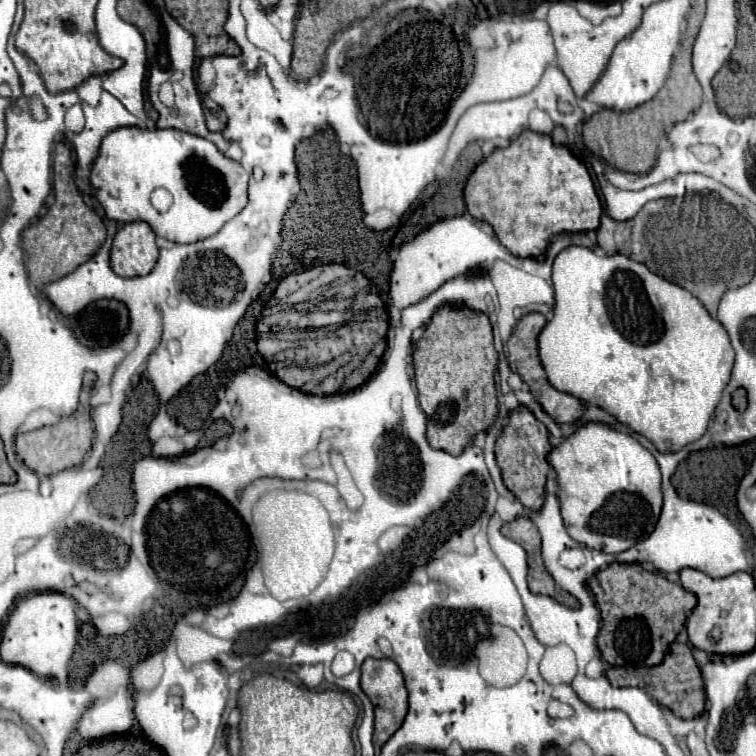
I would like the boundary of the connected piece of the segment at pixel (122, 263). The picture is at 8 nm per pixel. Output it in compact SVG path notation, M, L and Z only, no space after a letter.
M145 222L119 228L111 246L111 268L119 276L147 276L159 258L155 232Z

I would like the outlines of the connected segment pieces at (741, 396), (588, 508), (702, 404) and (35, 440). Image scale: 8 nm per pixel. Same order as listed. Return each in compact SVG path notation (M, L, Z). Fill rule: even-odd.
M737 388L733 394L731 394L731 404L735 410L743 412L747 408L747 392L743 388Z
M589 422L547 456L557 472L563 524L573 540L607 554L619 554L645 540L661 512L661 472L649 450L629 434Z
M569 246L555 258L553 288L555 316L539 334L539 356L551 386L603 408L653 442L659 452L667 452L665 440L671 440L675 452L699 440L729 382L735 358L719 320L711 318L691 292L649 272L645 264L623 254L605 256L583 246Z
M81 404L81 408L73 416L61 418L59 424L19 434L15 450L17 450L17 456L35 474L51 476L51 474L57 474L61 470L67 470L67 468L81 464L81 460L85 458L85 454L91 448L91 438L93 438L93 422L91 422L91 416L89 416L89 406ZM65 420L69 420L69 422L65 422Z

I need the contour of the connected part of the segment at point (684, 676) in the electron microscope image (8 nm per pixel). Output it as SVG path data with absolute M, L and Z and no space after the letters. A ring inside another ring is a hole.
M679 644L677 652L665 656L665 660L657 668L620 668L610 667L606 673L611 684L615 686L643 686L645 690L663 706L673 710L679 718L695 718L705 710L705 692L703 680L697 662L693 660L691 646Z

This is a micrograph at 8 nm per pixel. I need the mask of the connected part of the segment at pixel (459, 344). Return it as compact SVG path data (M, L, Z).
M447 306L437 310L415 346L413 368L419 404L427 414L427 440L433 448L457 456L477 432L485 432L497 420L497 350L485 314Z

